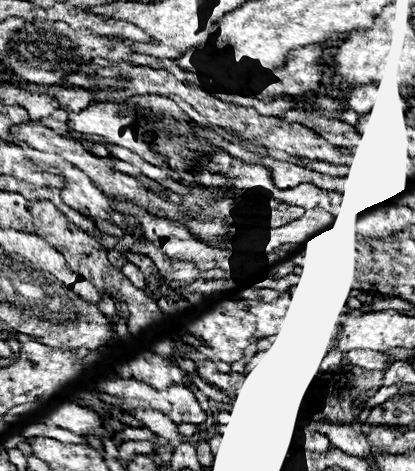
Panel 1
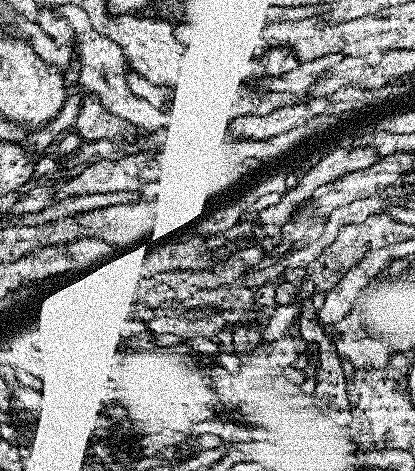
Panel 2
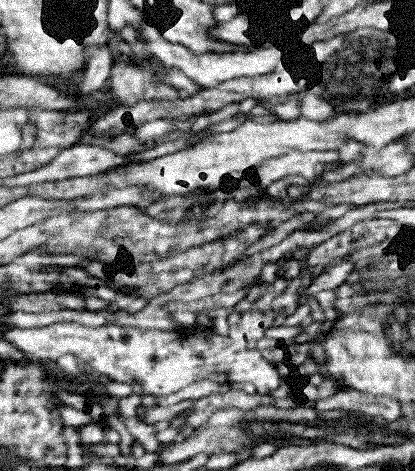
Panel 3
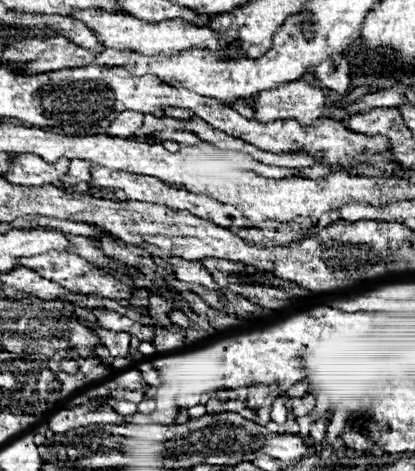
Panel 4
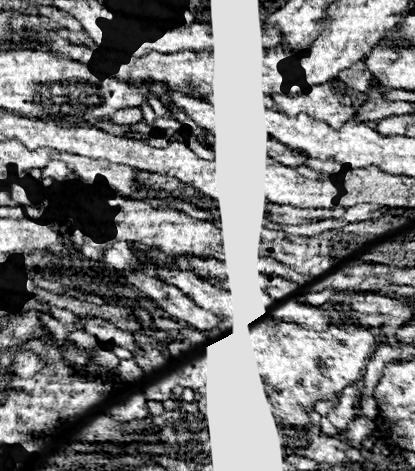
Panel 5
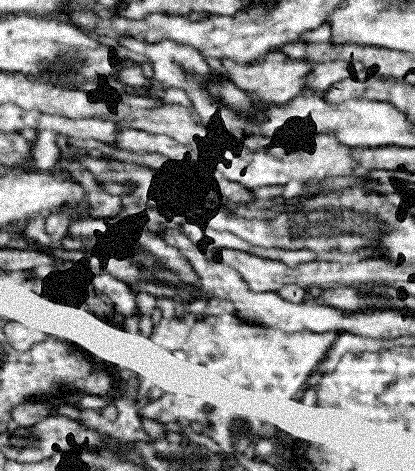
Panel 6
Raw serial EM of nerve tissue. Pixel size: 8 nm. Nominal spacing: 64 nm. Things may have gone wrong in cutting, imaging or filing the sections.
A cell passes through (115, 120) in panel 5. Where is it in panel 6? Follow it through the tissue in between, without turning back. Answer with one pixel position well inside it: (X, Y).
(134, 77)

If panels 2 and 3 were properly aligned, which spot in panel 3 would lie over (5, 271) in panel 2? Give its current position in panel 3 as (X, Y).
(50, 209)

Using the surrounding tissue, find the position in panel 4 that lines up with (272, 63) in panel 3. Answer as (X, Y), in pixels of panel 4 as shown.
(156, 73)

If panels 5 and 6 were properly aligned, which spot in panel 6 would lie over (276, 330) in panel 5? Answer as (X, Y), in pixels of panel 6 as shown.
(244, 329)

